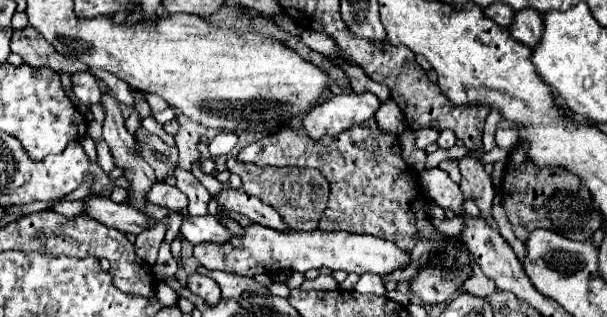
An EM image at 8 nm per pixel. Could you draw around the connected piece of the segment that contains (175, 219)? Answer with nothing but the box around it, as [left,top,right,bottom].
[164,212,185,245]

